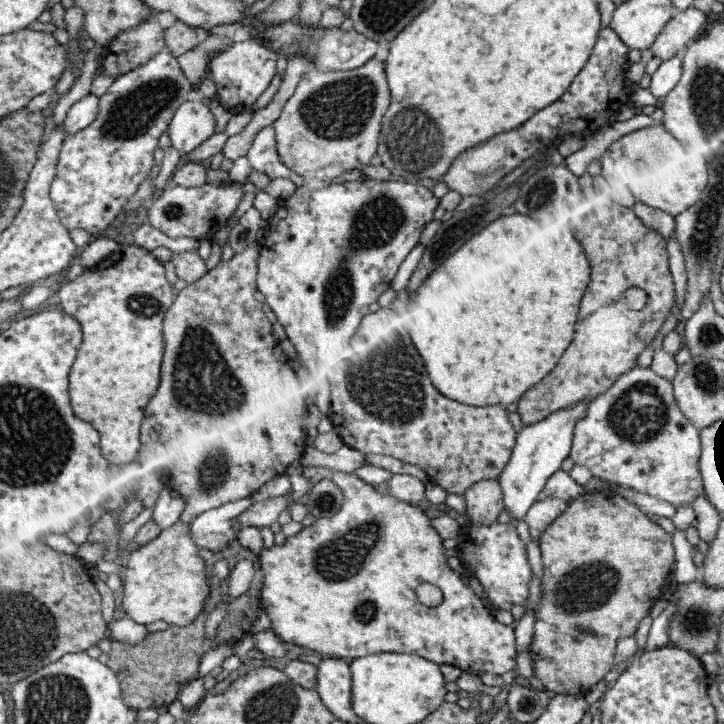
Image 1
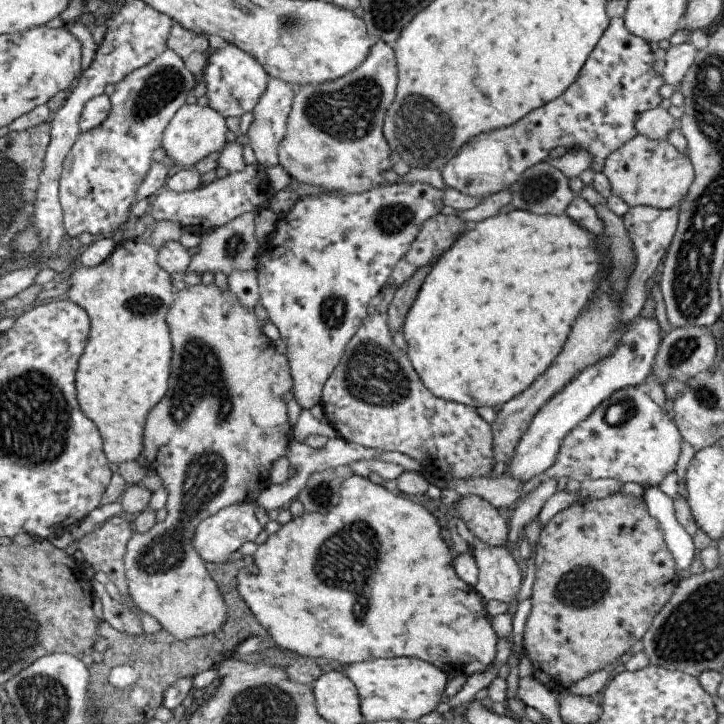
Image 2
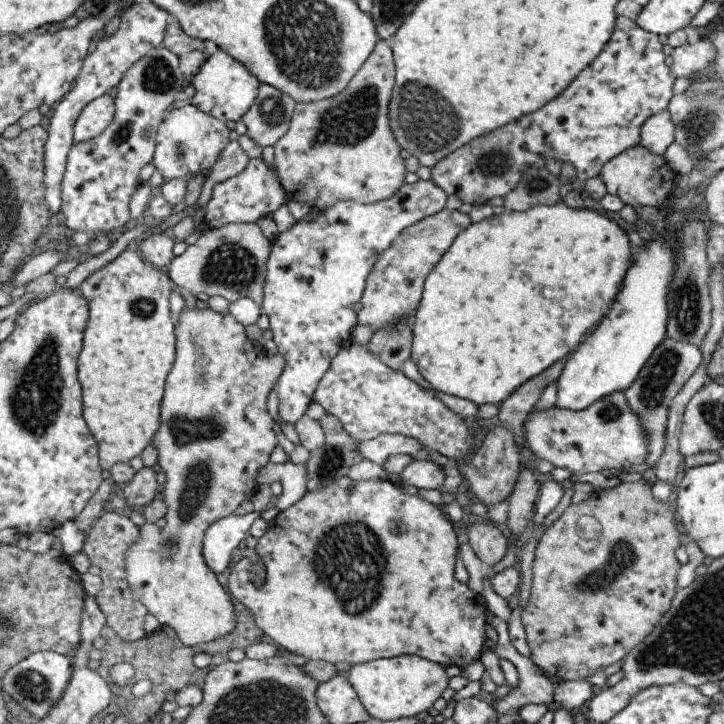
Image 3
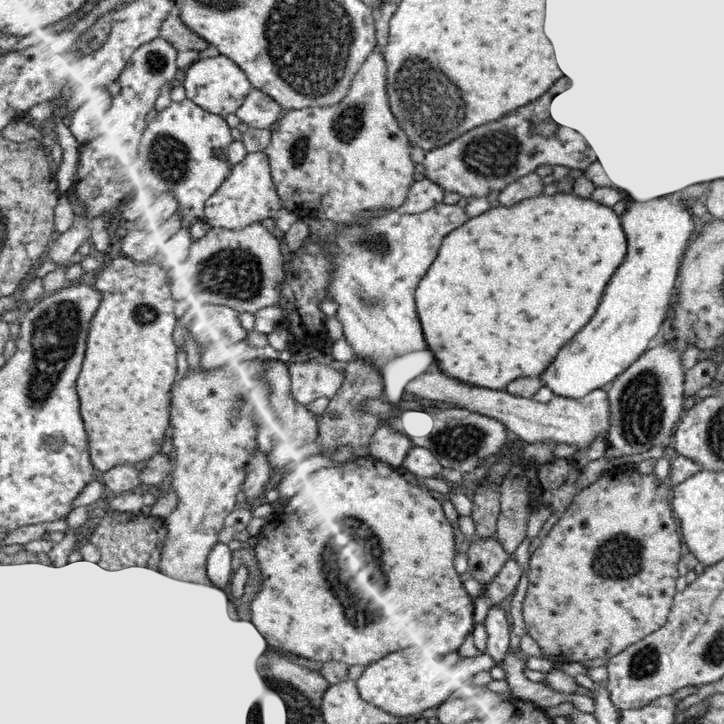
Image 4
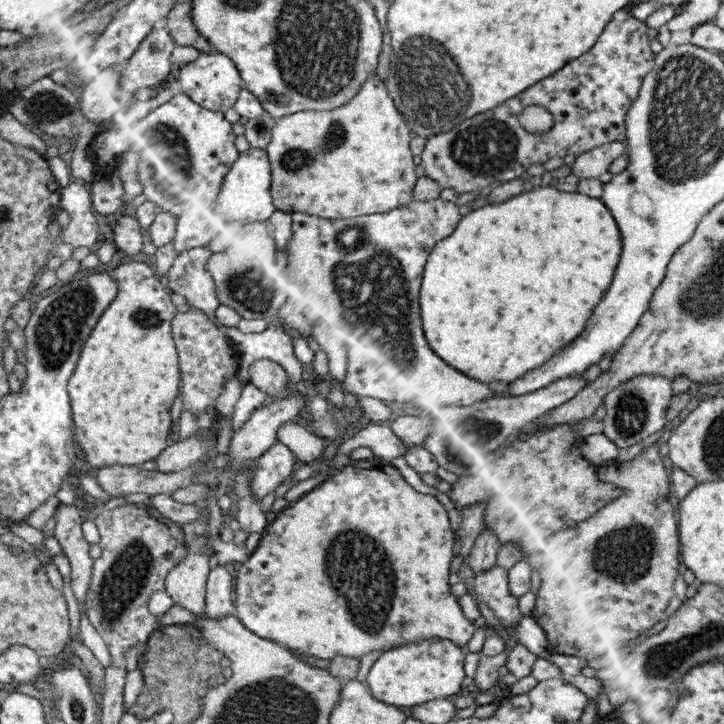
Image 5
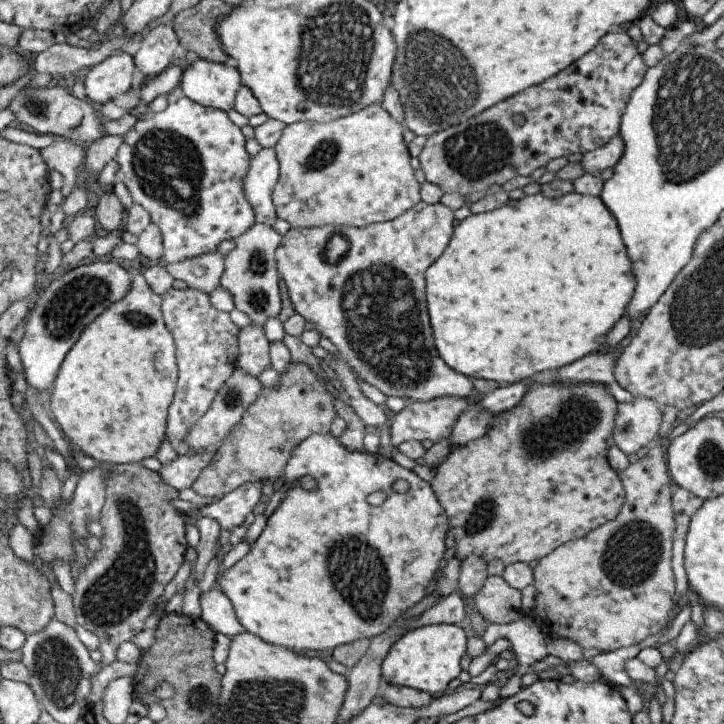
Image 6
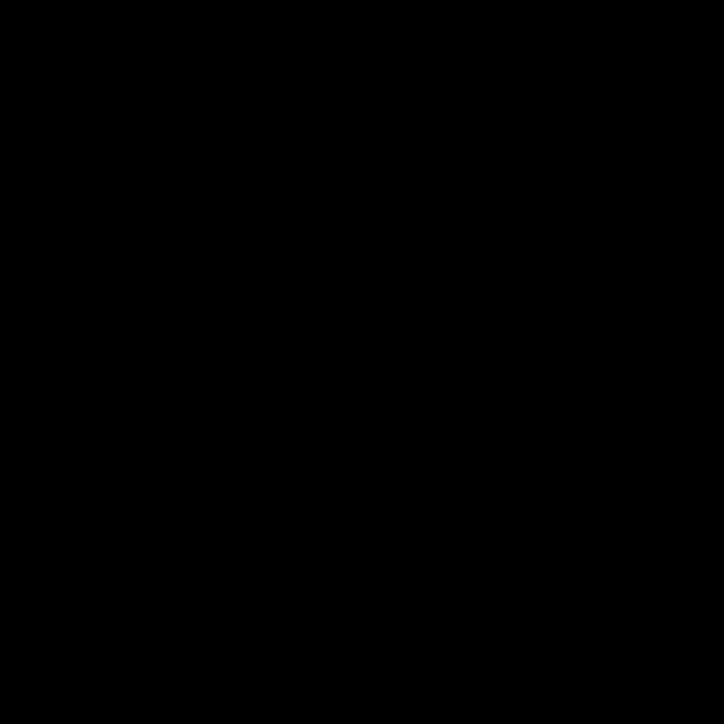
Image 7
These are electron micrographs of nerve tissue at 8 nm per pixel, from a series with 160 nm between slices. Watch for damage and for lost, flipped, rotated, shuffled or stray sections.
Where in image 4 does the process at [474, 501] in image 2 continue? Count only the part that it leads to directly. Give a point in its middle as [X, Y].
[486, 558]

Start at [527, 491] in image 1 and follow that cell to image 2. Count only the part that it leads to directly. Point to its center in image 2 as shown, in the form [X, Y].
[633, 359]

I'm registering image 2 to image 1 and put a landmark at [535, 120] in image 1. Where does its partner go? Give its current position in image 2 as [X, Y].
[539, 117]

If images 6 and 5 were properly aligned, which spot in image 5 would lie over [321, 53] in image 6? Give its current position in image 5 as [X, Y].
[317, 48]

